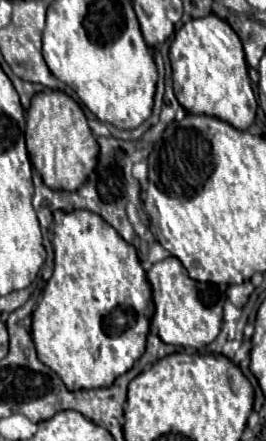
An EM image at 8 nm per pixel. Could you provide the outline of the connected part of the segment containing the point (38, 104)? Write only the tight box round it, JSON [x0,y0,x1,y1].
[25,91,98,191]

